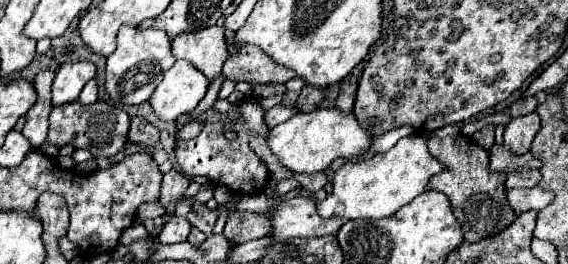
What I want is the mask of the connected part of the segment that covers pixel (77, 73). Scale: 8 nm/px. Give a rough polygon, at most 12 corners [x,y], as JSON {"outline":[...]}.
{"outline":[[64,63],[52,83],[52,105],[78,99],[96,67]]}

